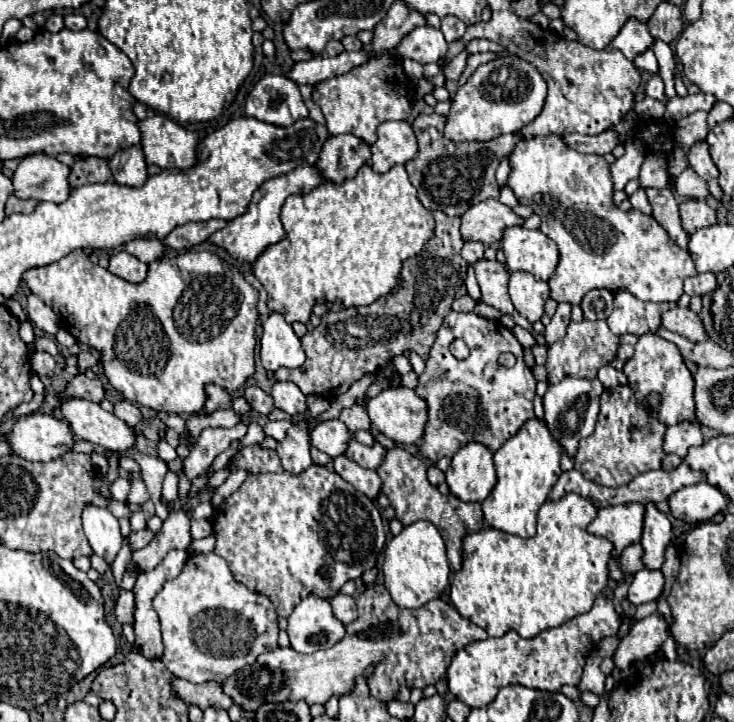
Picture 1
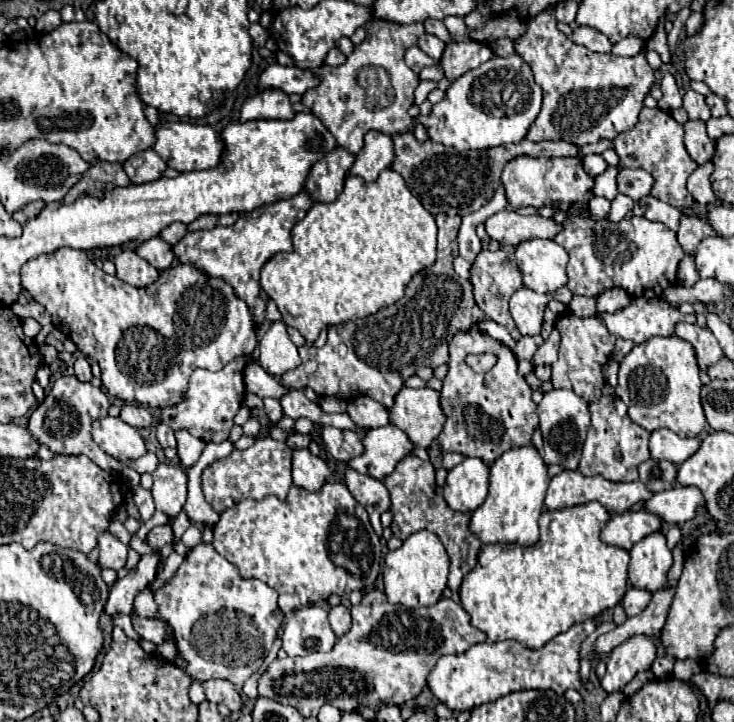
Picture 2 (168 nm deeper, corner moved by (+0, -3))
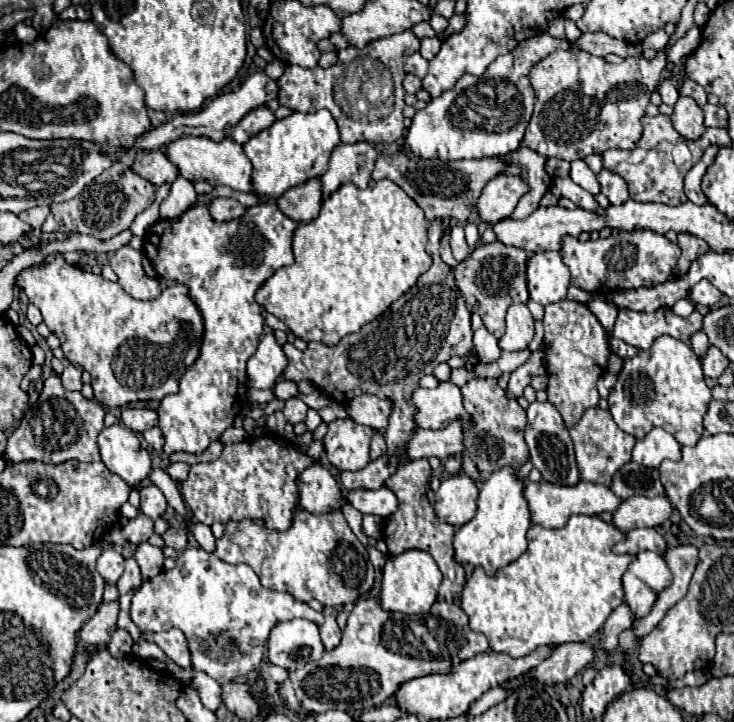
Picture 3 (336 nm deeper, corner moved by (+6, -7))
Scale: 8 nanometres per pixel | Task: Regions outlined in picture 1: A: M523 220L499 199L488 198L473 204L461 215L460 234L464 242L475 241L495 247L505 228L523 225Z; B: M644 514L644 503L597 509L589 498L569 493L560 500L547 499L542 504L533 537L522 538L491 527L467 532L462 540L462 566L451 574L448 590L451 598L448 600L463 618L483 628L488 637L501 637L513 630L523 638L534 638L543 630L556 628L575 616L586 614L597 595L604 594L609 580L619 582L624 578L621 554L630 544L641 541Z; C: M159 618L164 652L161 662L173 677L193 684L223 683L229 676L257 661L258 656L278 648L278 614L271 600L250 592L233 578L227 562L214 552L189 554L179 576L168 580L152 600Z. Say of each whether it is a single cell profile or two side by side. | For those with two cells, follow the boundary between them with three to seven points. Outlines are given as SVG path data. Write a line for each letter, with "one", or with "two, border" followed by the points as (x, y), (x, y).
A: one
B: two, border (597, 509), (586, 529), (604, 537), (612, 545), (607, 562), (610, 579)
C: one

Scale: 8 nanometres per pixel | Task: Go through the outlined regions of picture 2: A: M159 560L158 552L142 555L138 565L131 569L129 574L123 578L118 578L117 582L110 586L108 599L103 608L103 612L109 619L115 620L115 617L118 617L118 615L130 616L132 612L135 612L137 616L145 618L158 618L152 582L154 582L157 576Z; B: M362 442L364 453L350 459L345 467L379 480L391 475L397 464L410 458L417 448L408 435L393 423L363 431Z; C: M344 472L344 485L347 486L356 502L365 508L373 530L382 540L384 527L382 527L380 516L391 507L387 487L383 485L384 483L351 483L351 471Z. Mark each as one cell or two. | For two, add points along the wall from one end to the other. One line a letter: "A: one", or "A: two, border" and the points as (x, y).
A: two, border (151, 584), (149, 583), (134, 597), (132, 602), (133, 611)
B: one
C: one

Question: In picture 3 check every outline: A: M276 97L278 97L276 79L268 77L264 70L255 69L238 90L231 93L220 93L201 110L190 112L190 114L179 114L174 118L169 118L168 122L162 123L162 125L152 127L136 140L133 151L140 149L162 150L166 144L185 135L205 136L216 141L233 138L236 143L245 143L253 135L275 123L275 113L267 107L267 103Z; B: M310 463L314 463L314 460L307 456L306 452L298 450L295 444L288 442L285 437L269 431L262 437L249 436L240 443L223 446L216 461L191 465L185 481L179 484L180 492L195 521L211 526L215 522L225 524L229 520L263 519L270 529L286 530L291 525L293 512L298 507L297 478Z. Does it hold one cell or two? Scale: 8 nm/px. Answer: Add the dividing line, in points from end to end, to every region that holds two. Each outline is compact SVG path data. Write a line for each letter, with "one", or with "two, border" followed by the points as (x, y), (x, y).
A: two, border (266, 105), (262, 104), (253, 108), (231, 130), (230, 137)
B: one

